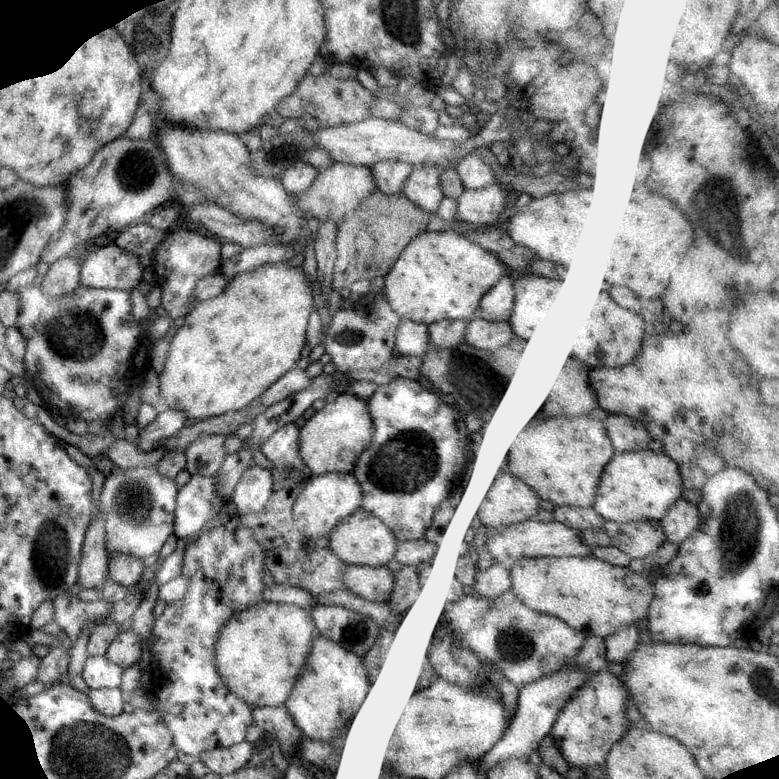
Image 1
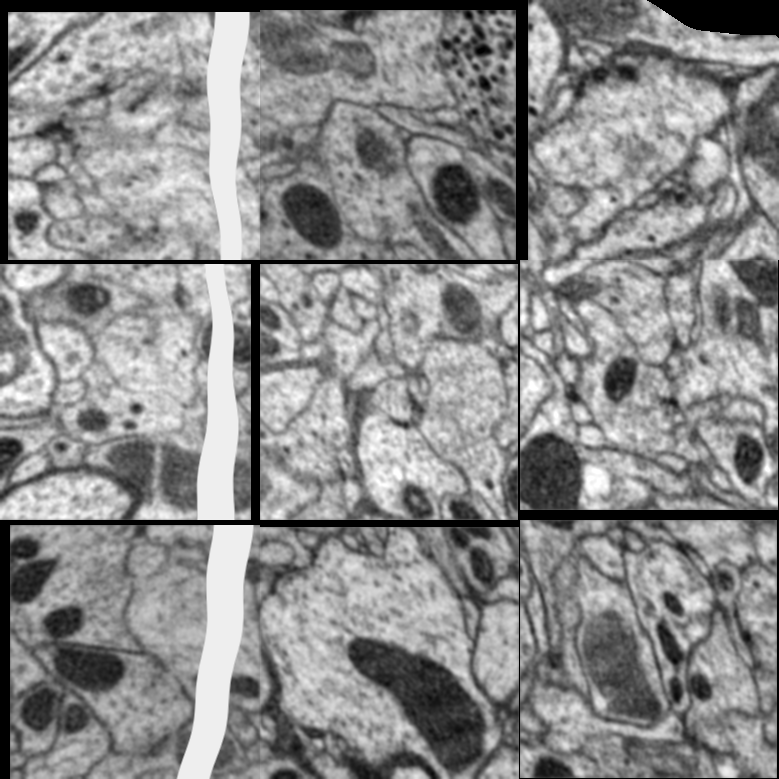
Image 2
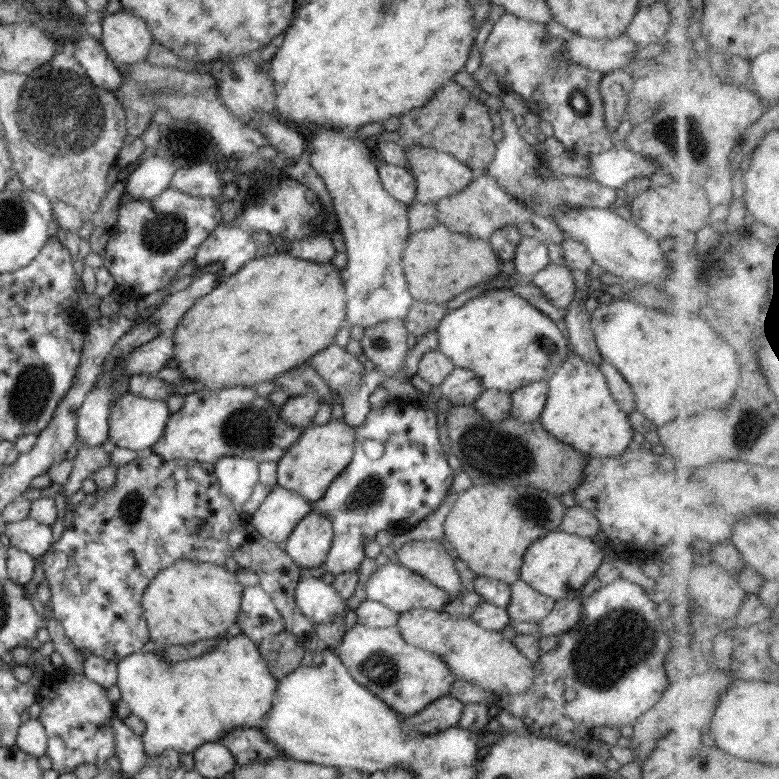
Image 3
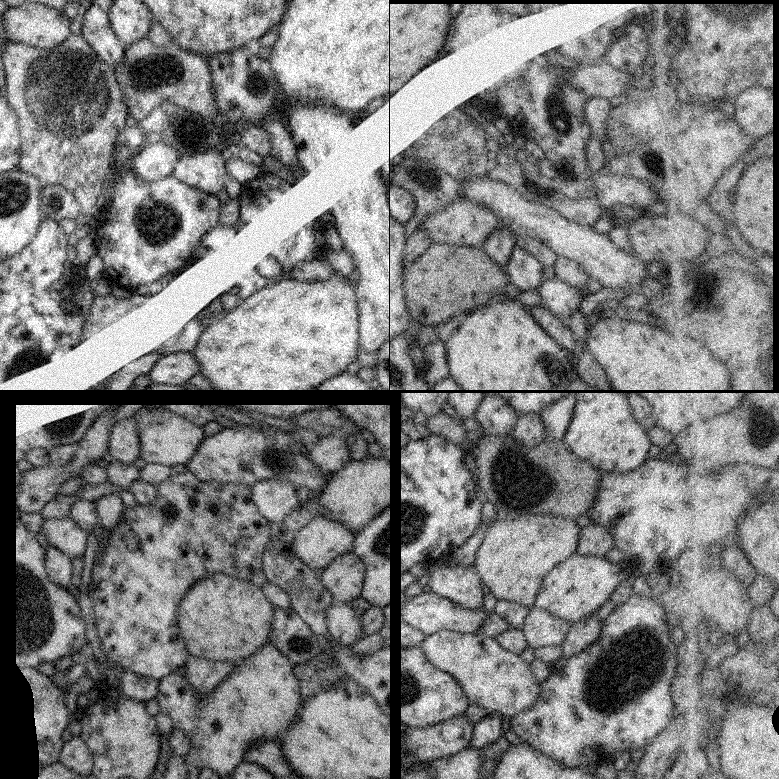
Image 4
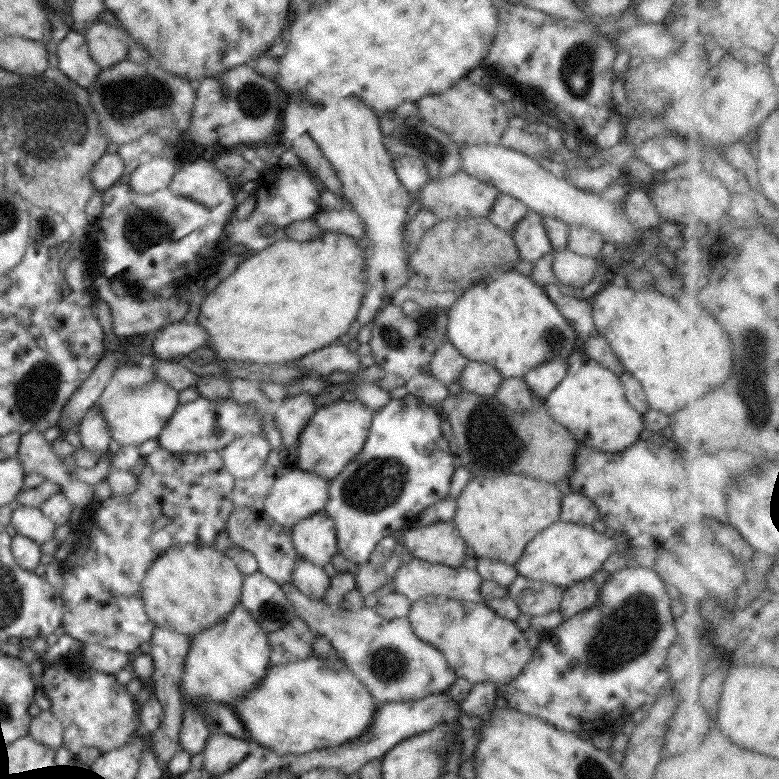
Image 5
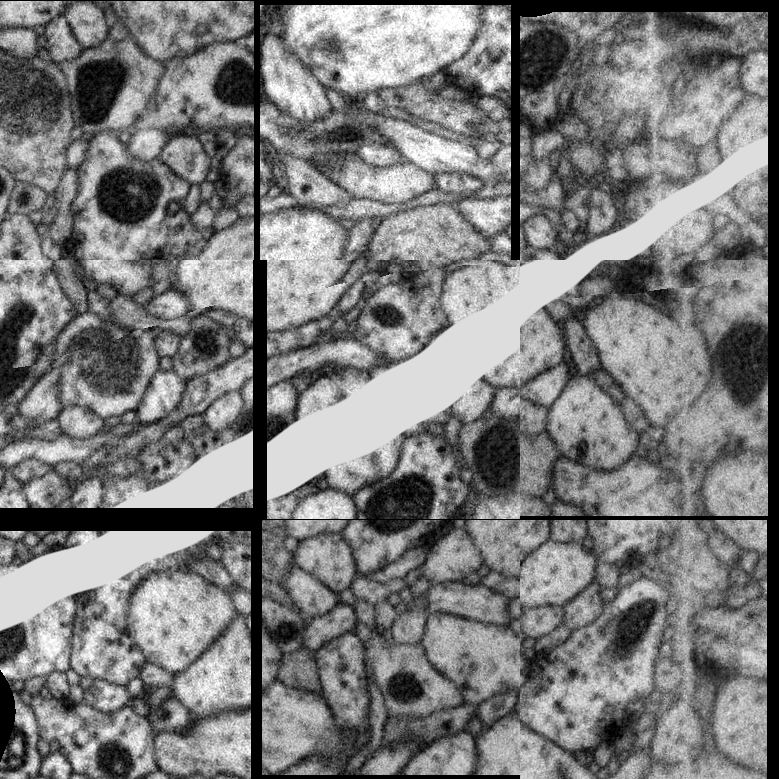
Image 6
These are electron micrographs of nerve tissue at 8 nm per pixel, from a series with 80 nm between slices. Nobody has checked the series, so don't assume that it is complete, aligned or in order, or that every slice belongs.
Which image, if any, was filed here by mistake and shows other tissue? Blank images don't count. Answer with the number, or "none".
2

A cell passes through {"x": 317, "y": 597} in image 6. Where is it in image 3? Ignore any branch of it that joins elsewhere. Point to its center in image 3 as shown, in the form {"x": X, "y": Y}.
{"x": 319, "y": 603}

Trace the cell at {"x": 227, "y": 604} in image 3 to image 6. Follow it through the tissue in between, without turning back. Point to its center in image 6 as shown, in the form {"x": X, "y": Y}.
{"x": 173, "y": 616}

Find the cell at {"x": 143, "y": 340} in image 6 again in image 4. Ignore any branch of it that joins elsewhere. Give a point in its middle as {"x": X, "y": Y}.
{"x": 168, "y": 439}

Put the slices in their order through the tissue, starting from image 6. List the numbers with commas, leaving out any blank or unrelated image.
6, 1, 5, 4, 3

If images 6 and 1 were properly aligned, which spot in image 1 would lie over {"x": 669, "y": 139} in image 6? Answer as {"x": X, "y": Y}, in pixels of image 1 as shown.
{"x": 545, "y": 29}

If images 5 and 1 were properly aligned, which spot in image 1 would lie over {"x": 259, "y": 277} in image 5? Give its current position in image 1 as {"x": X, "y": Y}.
{"x": 194, "y": 348}

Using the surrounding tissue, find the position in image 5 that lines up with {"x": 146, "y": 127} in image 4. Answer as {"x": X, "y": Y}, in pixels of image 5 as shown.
{"x": 132, "y": 150}

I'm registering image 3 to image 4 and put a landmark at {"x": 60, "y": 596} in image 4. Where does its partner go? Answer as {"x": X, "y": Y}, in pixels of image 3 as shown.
{"x": 20, "y": 589}

